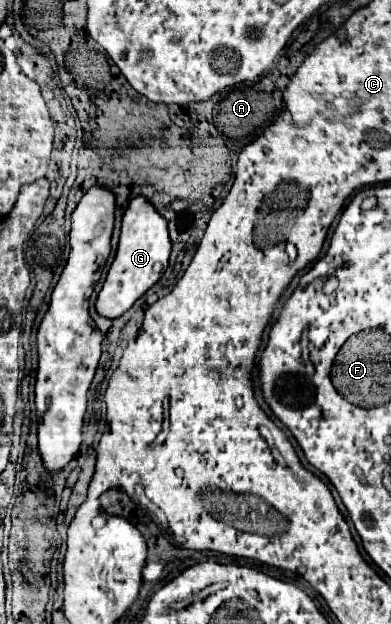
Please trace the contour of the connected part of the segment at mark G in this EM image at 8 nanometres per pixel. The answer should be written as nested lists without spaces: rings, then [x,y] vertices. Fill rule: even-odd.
[[[136,196],[128,204],[122,218],[118,252],[96,300],[98,314],[104,318],[122,316],[150,286],[154,286],[160,280],[162,272],[168,266],[170,248],[172,248],[172,242],[168,236],[166,220],[158,214],[158,210],[144,196]]]

